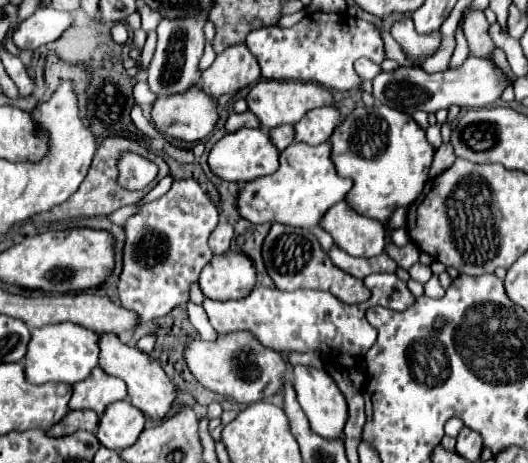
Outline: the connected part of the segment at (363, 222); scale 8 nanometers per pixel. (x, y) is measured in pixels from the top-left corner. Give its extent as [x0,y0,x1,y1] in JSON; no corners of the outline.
[319,201,385,257]

